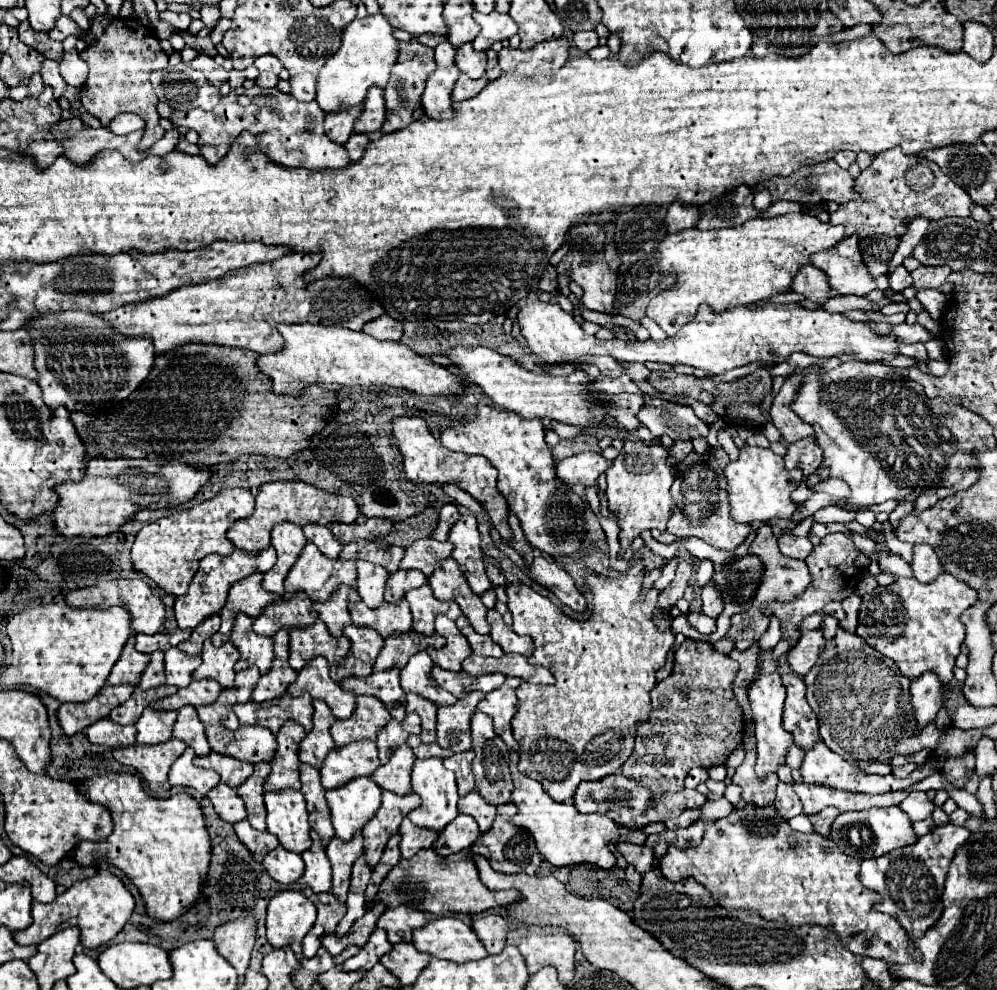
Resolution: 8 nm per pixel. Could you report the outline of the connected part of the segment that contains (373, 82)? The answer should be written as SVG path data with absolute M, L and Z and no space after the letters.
M383 15L365 17L351 21L341 37L341 47L327 59L323 69L317 73L317 97L319 107L329 113L335 107L355 107L363 103L369 87L385 87L389 81L391 67L397 61L399 41L393 37L393 27Z

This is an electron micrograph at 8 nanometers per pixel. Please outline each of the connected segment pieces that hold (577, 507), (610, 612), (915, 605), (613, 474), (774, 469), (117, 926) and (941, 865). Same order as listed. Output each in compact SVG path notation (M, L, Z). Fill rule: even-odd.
M479 405L477 415L459 427L441 431L441 443L465 455L483 455L499 471L497 489L509 503L509 511L521 521L531 547L547 557L577 555L585 539L585 501L565 483L557 483L555 461L543 439L541 419L523 419L513 411Z
M637 561L625 575L611 581L601 575L587 577L587 585L593 591L593 613L587 621L569 619L547 597L539 595L529 585L507 587L507 607L513 615L513 631L517 635L529 635L535 643L529 663L549 667L557 679L555 685L523 683L517 689L519 709L511 723L513 737L521 745L519 771L525 777L541 783L553 801L571 801L581 781L599 781L615 773L633 751L635 727L649 719L649 693L657 685L655 673L665 665L665 657L675 641L675 635L671 633L671 615L661 613L657 607L657 589L651 589L645 601L639 603L643 575L645 567L641 561ZM541 739L559 739L567 745L553 745L553 741Z
M943 573L933 583L921 583L915 577L897 579L889 587L877 587L863 597L859 609L857 635L869 647L895 661L907 679L931 671L943 685L953 679L955 659L965 639L965 627L959 621L961 613L975 603L977 593L953 575Z
M627 441L619 457L613 461L613 465L607 469L605 475L607 475L609 511L615 513L619 519L619 529L621 529L619 557L623 557L631 541L639 537L645 529L665 531L665 525L673 515L673 507L675 507L675 501L669 493L675 473L667 461L667 451L663 447L651 447L643 441Z
M745 445L741 449L739 459L725 467L725 477L727 477L731 519L735 517L737 523L753 523L753 521L769 521L773 517L789 519L793 515L795 507L789 495L795 487L801 485L803 471L801 469L787 471L783 465L783 457L775 455L771 449Z
M103 871L91 879L73 883L53 903L35 901L33 909L31 909L31 917L33 917L31 927L15 933L13 937L19 945L39 945L41 941L59 933L61 929L65 929L69 925L77 925L81 931L81 945L87 949L97 949L99 945L109 943L125 927L125 923L129 921L129 917L133 913L133 905L135 905L133 895L123 885L123 881L117 875Z
M949 823L943 827L935 827L931 833L919 837L915 845L901 849L899 855L887 853L883 857L863 861L859 875L861 883L869 889L879 891L883 897L883 901L877 903L875 909L895 917L909 935L915 935L915 939L919 939L919 935L931 929L935 925L935 919L939 919L939 915L943 913L941 895L949 863L955 851L969 839L969 835L971 833L965 827Z

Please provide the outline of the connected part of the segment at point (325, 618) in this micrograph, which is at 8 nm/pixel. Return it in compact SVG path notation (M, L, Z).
M341 587L331 597L331 601L327 601L327 603L313 603L313 607L319 613L321 621L327 625L329 633L335 639L339 639L343 635L343 627L347 623L351 623L351 615L347 611L347 603L349 601L359 601L357 591L355 589L349 589L349 587Z

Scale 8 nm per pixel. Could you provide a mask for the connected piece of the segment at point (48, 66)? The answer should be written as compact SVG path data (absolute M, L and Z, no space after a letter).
M47 59L47 63L43 63L43 67L41 67L41 77L43 77L43 83L53 89L53 97L55 97L55 99L63 97L67 83L65 83L63 77L59 75L59 63L57 63L57 61Z

